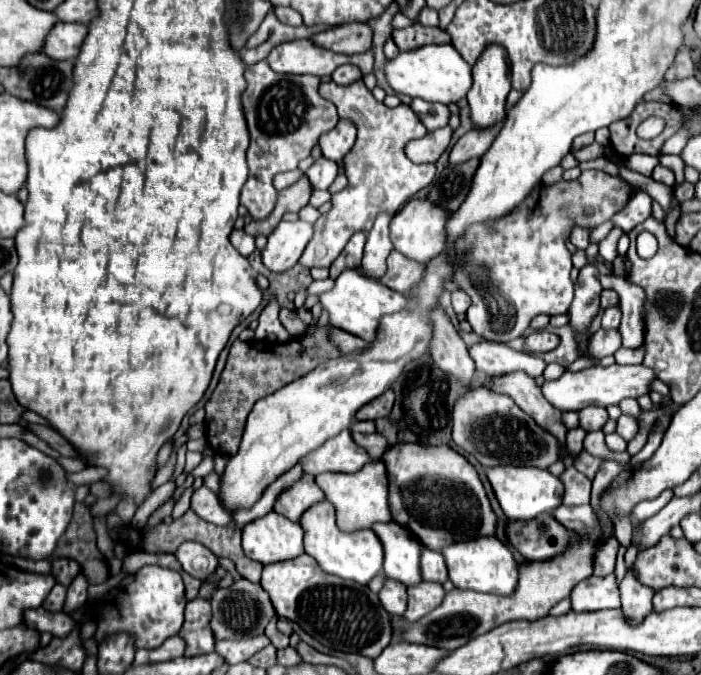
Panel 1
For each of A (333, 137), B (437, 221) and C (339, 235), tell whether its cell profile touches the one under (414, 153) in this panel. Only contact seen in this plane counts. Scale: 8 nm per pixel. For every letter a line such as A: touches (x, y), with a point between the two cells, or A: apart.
A: apart
B: apart
C: touches (408, 156)

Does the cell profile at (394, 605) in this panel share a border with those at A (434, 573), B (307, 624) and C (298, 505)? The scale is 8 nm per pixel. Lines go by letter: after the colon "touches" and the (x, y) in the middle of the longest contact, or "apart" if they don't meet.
A: apart
B: touches (383, 605)
C: apart

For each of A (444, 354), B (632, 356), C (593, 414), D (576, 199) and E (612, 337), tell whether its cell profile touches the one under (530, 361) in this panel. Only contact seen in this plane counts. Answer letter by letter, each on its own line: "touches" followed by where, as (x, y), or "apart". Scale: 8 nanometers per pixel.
A: touches (472, 360)
B: apart
C: apart
D: touches (495, 341)
E: apart

